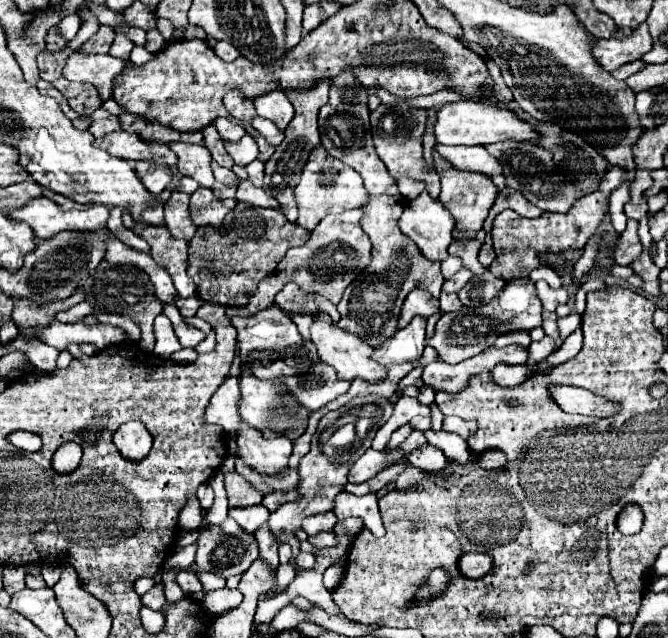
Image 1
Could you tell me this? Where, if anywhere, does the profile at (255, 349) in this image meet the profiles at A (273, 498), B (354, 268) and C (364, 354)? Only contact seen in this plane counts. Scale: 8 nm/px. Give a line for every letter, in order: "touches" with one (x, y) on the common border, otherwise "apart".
A: apart
B: touches (254, 313)
C: touches (315, 348)

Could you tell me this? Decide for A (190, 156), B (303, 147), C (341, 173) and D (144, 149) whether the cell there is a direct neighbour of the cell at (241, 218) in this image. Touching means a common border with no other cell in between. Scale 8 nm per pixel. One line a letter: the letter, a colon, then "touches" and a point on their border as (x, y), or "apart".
A: apart
B: touches (285, 217)
C: touches (302, 226)
D: apart

